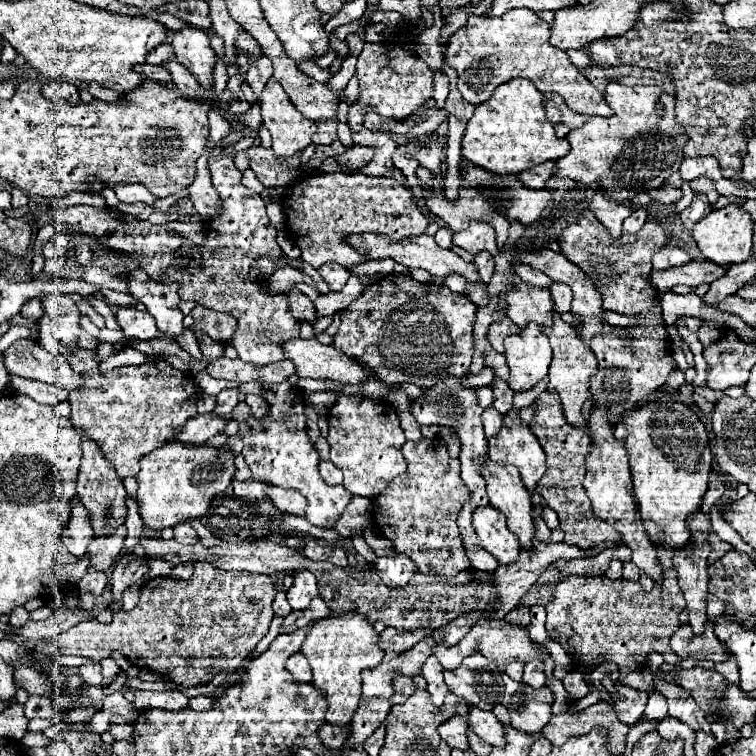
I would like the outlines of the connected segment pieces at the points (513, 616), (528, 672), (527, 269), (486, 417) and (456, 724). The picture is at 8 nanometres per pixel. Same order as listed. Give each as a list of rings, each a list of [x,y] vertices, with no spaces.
[[[521,605],[521,607],[517,607],[511,611],[511,613],[507,613],[507,617],[505,617],[509,623],[513,623],[513,625],[519,625],[519,627],[527,627],[531,621],[529,607]]]
[[[531,661],[529,665],[525,665],[523,683],[527,683],[533,689],[541,689],[545,685],[545,673],[543,673],[543,663],[541,661]]]
[[[515,263],[515,273],[523,279],[523,281],[527,281],[527,283],[531,283],[531,285],[541,285],[541,287],[549,287],[553,281],[543,273],[543,271],[539,271],[539,269],[535,269],[535,267],[531,267],[531,265],[523,265],[523,263]]]
[[[485,409],[483,411],[483,429],[485,429],[485,437],[495,437],[501,429],[501,421],[503,421],[503,415],[497,411],[497,409]]]
[[[451,717],[449,721],[441,723],[439,725],[439,735],[449,747],[455,747],[455,749],[461,749],[461,751],[469,749],[469,743],[467,743],[467,721],[461,719],[461,717]]]

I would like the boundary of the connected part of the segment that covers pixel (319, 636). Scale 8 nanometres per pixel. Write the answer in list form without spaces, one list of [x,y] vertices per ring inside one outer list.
[[[361,613],[333,615],[317,621],[301,647],[301,653],[309,659],[313,669],[313,685],[327,697],[327,721],[333,725],[347,725],[359,707],[361,699],[361,671],[365,667],[377,667],[383,659],[379,647],[379,633]]]

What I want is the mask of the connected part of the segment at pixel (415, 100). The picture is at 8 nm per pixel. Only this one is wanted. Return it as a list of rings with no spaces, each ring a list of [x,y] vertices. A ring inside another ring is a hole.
[[[401,41],[391,43],[365,43],[359,61],[357,61],[357,77],[361,95],[359,99],[349,107],[347,123],[353,133],[357,133],[363,127],[365,113],[369,109],[375,109],[383,117],[409,117],[415,109],[419,109],[427,99],[433,97],[433,73],[427,67],[427,63],[413,55],[411,51],[403,49]]]

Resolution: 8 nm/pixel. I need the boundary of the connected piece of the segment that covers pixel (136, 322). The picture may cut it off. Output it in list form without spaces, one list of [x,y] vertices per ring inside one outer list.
[[[119,307],[117,321],[127,337],[135,337],[139,341],[159,339],[159,329],[147,311],[137,311],[135,307]]]

